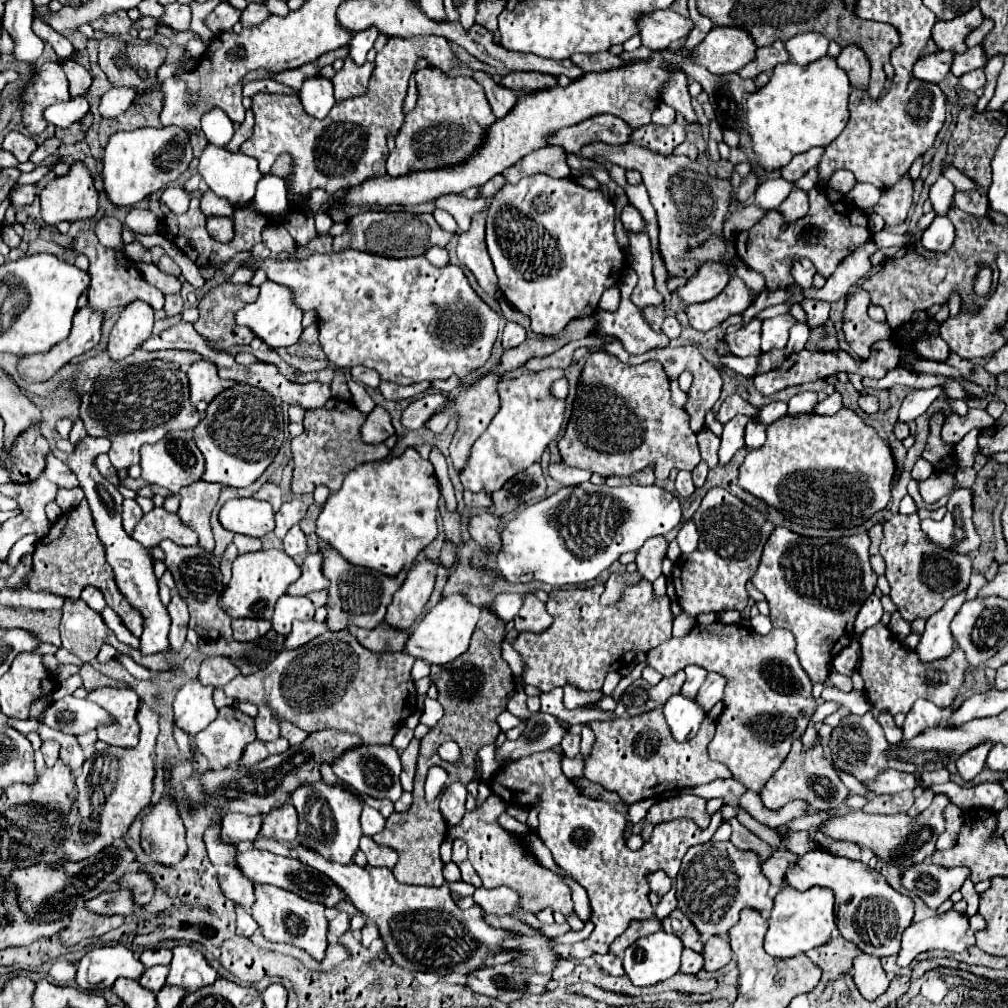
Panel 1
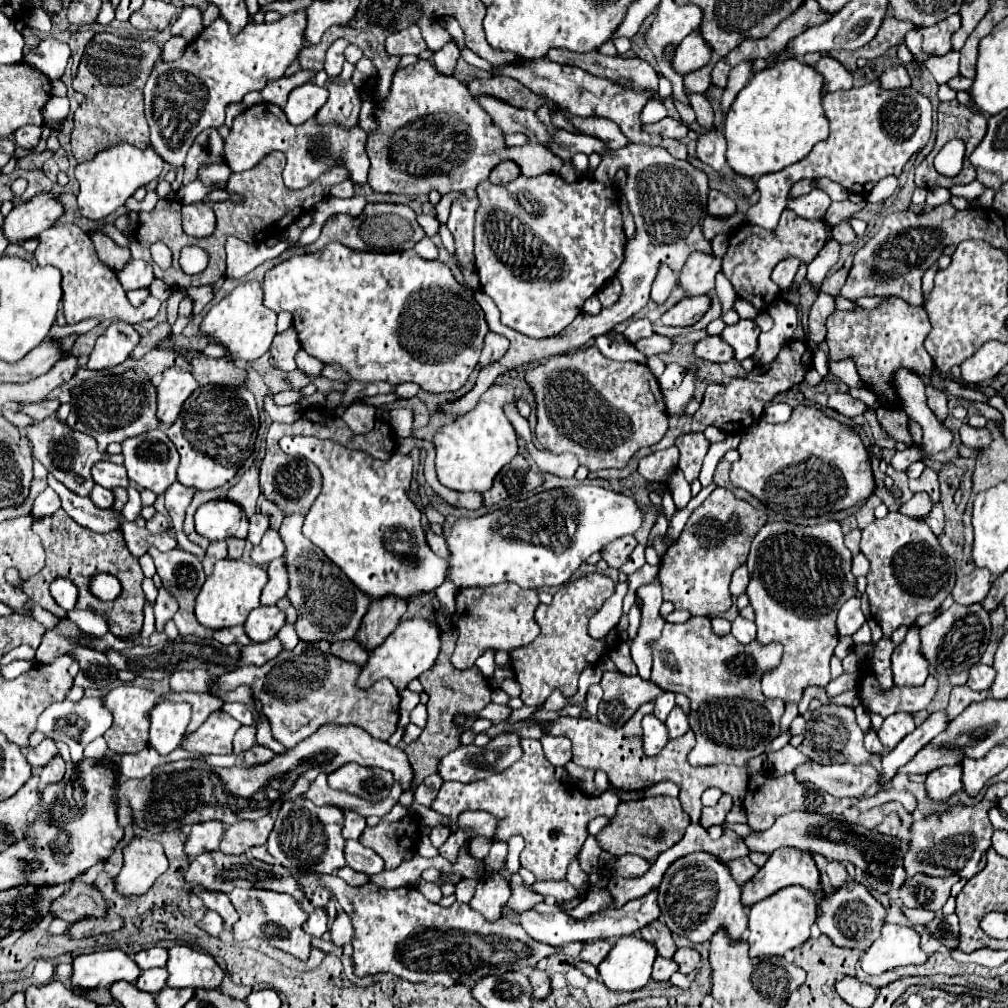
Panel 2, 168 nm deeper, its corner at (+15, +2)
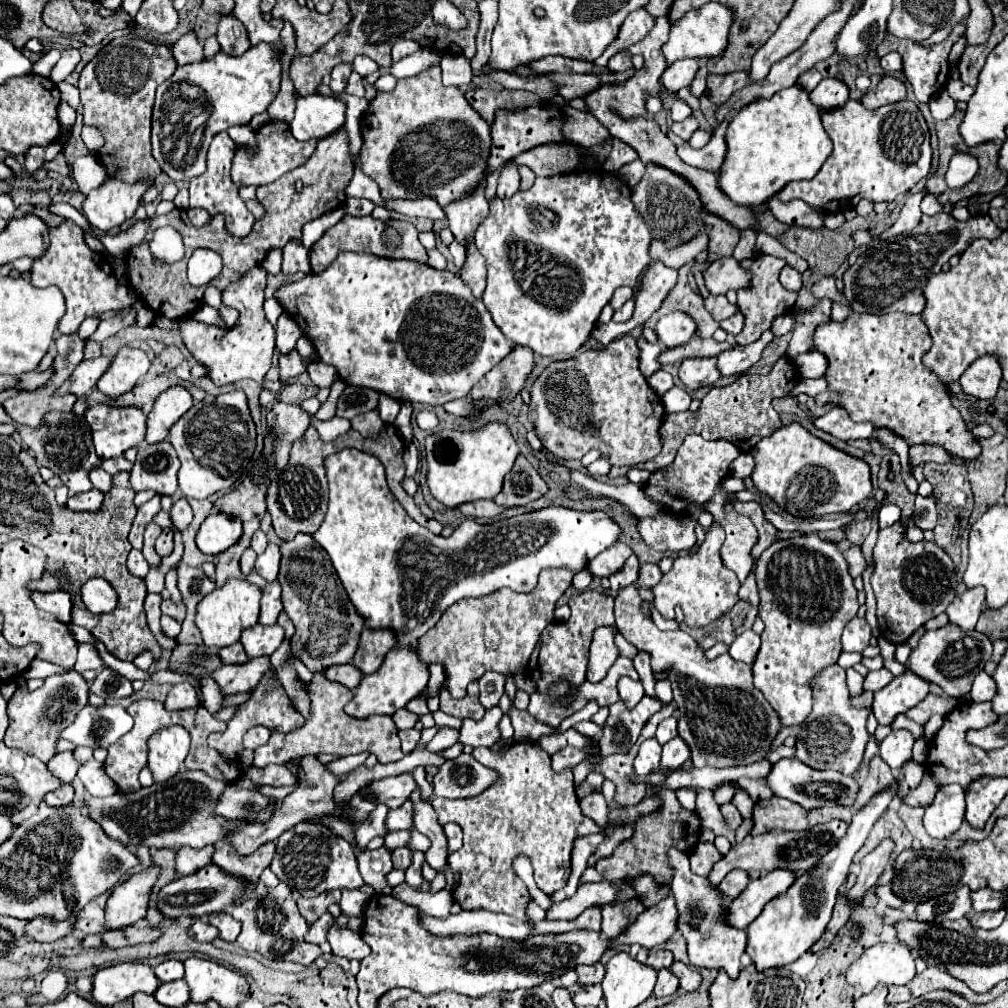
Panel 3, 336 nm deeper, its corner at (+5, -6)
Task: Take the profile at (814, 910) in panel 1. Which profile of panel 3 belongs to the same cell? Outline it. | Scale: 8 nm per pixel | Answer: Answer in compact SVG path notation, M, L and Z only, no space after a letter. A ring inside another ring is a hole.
M895 787L887 789L887 793L883 793L881 797L875 797L875 801L869 801L863 809L859 809L859 813L853 815L853 819L847 827L847 835L841 837L839 843L833 849L829 849L815 863L813 869L799 875L793 881L791 889L787 889L785 893L777 895L773 901L769 901L765 905L765 909L761 911L761 915L745 929L747 931L745 953L751 957L751 961L755 963L755 967L759 971L765 971L769 967L783 967L783 965L797 961L825 933L827 919L831 919L831 911L833 911L839 887L847 879L853 855L861 849L861 845L867 839L867 835L871 833L875 821L887 809L887 805L895 797L895 793L897 793Z

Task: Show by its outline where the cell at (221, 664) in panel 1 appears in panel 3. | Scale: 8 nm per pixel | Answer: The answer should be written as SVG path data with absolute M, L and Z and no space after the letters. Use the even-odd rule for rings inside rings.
M179 683L173 685L167 693L167 699L163 701L165 709L169 711L177 711L177 709L187 709L187 707L197 707L199 705L199 697L195 693L195 689L189 683Z

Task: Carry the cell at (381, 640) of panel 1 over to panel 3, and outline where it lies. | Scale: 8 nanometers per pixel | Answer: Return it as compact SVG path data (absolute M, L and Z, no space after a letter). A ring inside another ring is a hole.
M333 665L331 669L325 669L323 671L323 675L325 675L325 679L329 679L329 681L333 681L333 683L341 683L341 685L345 685L347 689L355 689L355 685L359 685L359 681L361 681L361 673L353 667L353 665Z

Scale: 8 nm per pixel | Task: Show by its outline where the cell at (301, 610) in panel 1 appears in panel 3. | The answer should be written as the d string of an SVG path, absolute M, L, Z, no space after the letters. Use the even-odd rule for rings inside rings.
M255 625L251 629L245 629L241 633L241 643L245 647L245 653L249 659L255 659L255 657L263 657L263 655L271 655L279 643L283 641L285 637L285 631L279 627L279 625Z

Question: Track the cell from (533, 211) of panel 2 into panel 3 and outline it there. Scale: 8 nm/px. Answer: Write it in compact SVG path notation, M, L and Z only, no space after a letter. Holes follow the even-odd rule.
M575 171L575 173L555 175L555 177L547 177L547 179L537 177L531 189L519 191L511 199L493 199L489 217L475 231L475 245L481 251L481 255L485 257L485 267L487 267L487 289L481 299L483 299L485 307L489 309L495 325L513 343L531 347L541 357L553 357L553 355L561 355L561 353L573 355L587 341L591 329L595 327L595 323L599 319L601 309L611 301L613 291L621 285L629 285L629 287L637 285L637 279L641 277L643 269L651 263L651 255L649 255L651 239L653 239L653 235L651 235L645 219L641 217L641 213L635 209L635 205L631 201L631 189L619 175L603 173L603 177L601 177L597 171Z

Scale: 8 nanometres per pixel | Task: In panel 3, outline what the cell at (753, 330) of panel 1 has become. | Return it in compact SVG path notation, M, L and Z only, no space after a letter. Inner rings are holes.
M685 359L679 367L679 379L691 391L699 387L711 387L719 379L719 371L715 369L715 359Z

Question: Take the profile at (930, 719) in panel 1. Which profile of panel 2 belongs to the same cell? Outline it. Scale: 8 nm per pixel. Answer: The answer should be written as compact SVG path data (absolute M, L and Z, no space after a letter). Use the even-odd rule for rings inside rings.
M899 711L899 713L893 713L893 715L889 715L885 721L883 721L883 725L881 725L881 729L877 731L879 733L879 739L881 739L881 743L885 745L885 747L895 747L905 735L909 735L911 731L915 729L915 719L913 719L913 715L909 715L909 713L905 713L905 711Z

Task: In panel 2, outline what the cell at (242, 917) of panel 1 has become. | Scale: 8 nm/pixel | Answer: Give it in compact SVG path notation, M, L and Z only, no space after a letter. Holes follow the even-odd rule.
M209 911L205 917L203 917L203 921L201 921L201 927L205 929L205 931L209 931L209 935L221 935L221 931L223 931L223 917L219 917L219 913L215 913L215 911Z

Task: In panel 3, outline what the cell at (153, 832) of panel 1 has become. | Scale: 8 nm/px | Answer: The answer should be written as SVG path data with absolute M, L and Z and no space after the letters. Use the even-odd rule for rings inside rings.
M149 867L111 891L105 905L105 929L123 929L145 917L151 887L157 881L157 875L159 869Z

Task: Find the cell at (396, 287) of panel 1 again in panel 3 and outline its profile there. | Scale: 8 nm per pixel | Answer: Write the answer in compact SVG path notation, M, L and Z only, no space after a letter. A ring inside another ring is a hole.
M341 253L331 267L327 267L321 275L305 275L301 281L295 283L287 283L281 289L277 289L275 299L281 303L281 307L285 307L293 319L297 321L297 325L301 327L301 331L305 333L305 337L319 349L319 339L321 339L321 351L319 357L323 363L333 365L341 379L347 385L357 385L357 387L369 387L375 389L379 393L391 395L397 401L409 401L409 403L425 403L425 405L443 405L447 401L453 399L461 399L467 397L471 387L481 381L481 377L491 371L491 367L495 367L501 359L507 357L507 353L511 353L511 349L515 347L513 341L509 341L499 327L493 323L487 307L483 305L481 299L473 297L473 293L463 285L463 281L459 279L459 275L451 273L451 271L435 271L425 263L417 263L417 261L399 261L399 259L385 259L385 257L377 257L377 255L367 255L367 253Z

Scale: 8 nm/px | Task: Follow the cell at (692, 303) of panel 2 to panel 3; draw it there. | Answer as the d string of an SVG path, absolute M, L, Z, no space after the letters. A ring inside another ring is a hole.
M669 313L657 321L655 333L665 349L673 349L695 335L695 323L685 313Z

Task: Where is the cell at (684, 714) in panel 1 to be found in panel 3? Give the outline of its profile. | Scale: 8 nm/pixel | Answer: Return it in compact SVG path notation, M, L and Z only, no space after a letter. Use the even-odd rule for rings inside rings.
M655 739L643 741L641 747L639 747L639 753L637 753L635 761L633 761L635 775L643 777L643 775L653 773L659 767L659 753L661 753L661 745Z

